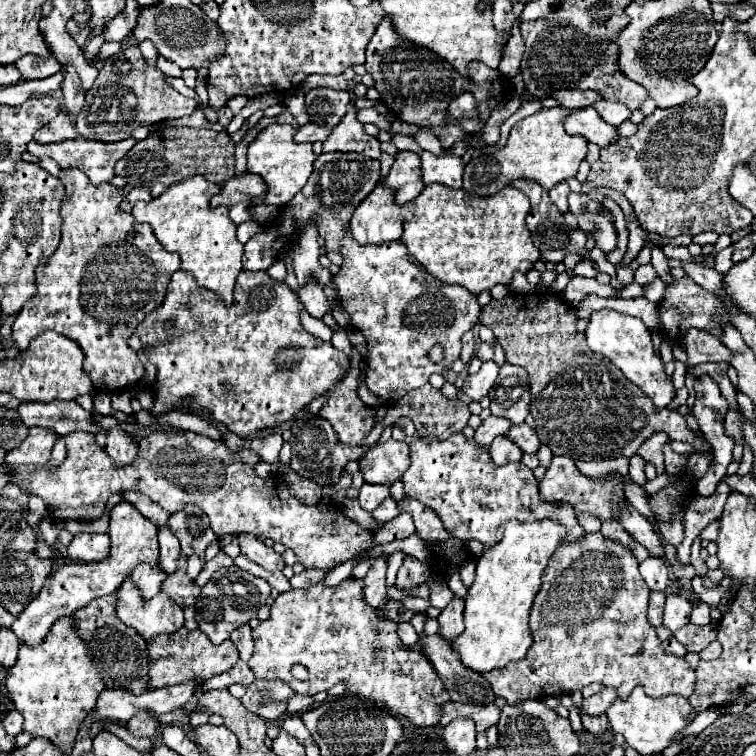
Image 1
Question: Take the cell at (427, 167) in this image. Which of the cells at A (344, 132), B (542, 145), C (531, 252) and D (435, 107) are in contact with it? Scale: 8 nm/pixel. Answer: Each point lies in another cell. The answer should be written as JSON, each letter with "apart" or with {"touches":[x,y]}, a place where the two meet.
{"A":"apart","B":{"touches":[462,176]},"C":{"touches":[443,184]},"D":"apart"}

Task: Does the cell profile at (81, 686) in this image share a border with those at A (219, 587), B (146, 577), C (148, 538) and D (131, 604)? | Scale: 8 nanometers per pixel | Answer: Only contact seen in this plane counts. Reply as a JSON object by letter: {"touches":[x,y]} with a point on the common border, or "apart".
{"A":"apart","B":"apart","C":{"touches":[47,633]},"D":"apart"}

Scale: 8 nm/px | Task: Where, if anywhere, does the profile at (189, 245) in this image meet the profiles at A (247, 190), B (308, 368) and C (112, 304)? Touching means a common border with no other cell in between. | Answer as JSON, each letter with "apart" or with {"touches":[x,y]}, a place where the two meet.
{"A":{"touches":[221,205]},"B":{"touches":[210,290]},"C":{"touches":[156,238]}}

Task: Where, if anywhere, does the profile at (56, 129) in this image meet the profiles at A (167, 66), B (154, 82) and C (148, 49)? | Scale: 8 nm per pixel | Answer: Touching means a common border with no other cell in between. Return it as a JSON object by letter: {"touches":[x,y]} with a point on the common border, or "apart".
{"A":"apart","B":{"touches":[75,127]},"C":"apart"}

